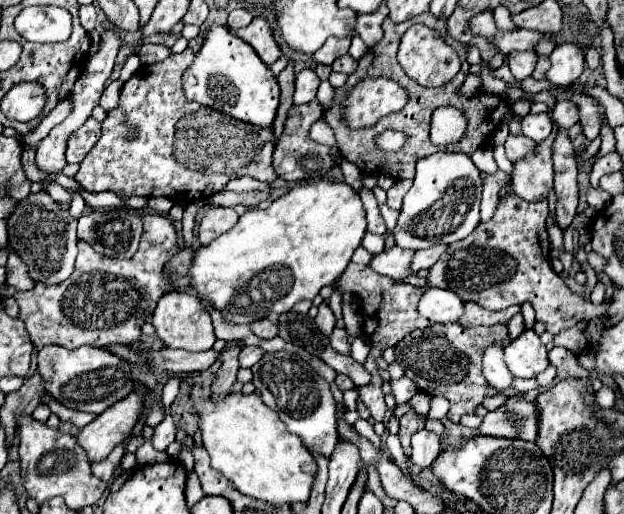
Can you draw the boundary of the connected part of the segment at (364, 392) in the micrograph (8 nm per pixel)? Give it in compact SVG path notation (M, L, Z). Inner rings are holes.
M357 263L347 265L343 277L337 283L337 291L339 293L351 293L355 297L355 303L359 305L359 313L363 317L363 321L361 321L363 337L369 341L369 347L371 347L371 351L369 351L369 355L363 363L363 367L371 375L371 383L359 389L359 399L369 407L375 421L383 421L385 411L387 411L387 405L383 401L383 383L385 381L379 375L377 359L383 355L383 351L387 347L395 347L405 335L413 333L415 329L427 329L431 325L417 311L419 297L423 297L425 291L421 287L413 287L409 283L395 283L389 277L375 273L371 269L371 265L357 265Z

